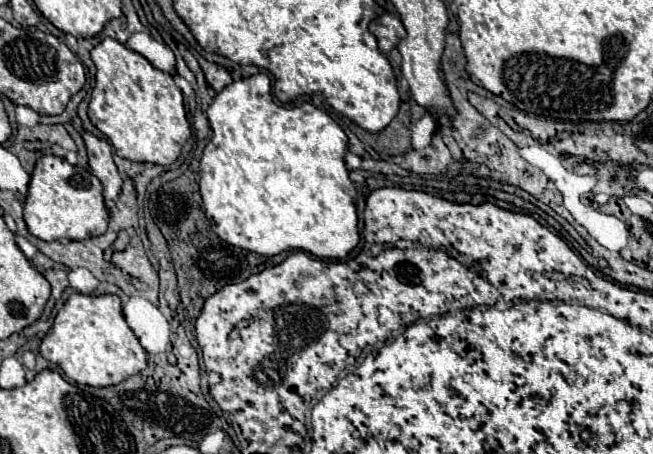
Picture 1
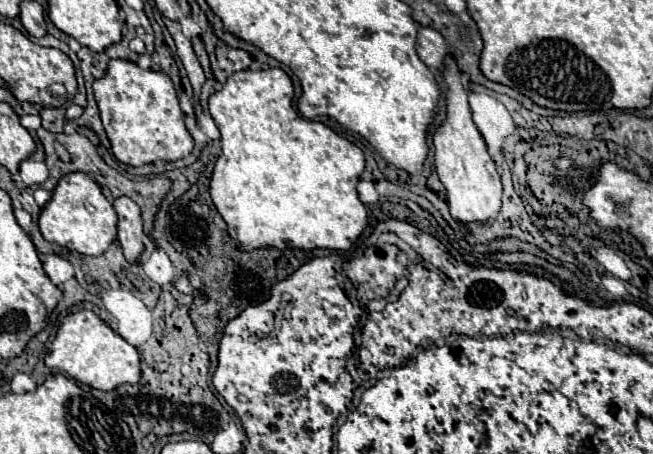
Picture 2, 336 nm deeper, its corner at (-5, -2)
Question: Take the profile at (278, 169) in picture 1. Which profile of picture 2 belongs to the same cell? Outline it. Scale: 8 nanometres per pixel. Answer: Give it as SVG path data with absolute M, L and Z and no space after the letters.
M268 68L268 70L258 70L258 72L244 70L244 72L236 72L234 76L230 76L226 80L224 88L210 96L210 116L214 118L214 122L220 130L222 154L226 158L226 162L216 160L212 180L210 180L210 196L212 196L212 202L218 210L218 214L228 224L228 232L238 242L240 250L254 250L254 248L280 248L282 250L282 242L286 242L292 248L300 248L300 250L314 250L314 248L348 250L356 242L356 238L364 232L364 228L368 224L366 206L360 202L358 192L356 192L356 182L360 180L360 174L364 170L364 154L358 146L354 146L350 140L338 136L326 124L306 120L292 108L292 80L282 68Z

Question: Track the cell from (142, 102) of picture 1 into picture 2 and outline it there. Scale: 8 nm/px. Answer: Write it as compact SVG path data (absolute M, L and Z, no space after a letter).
M110 60L102 78L92 84L100 118L114 156L128 166L144 166L156 160L186 158L194 140L184 124L184 112L178 106L178 96L172 80L164 72L144 70L130 60Z

